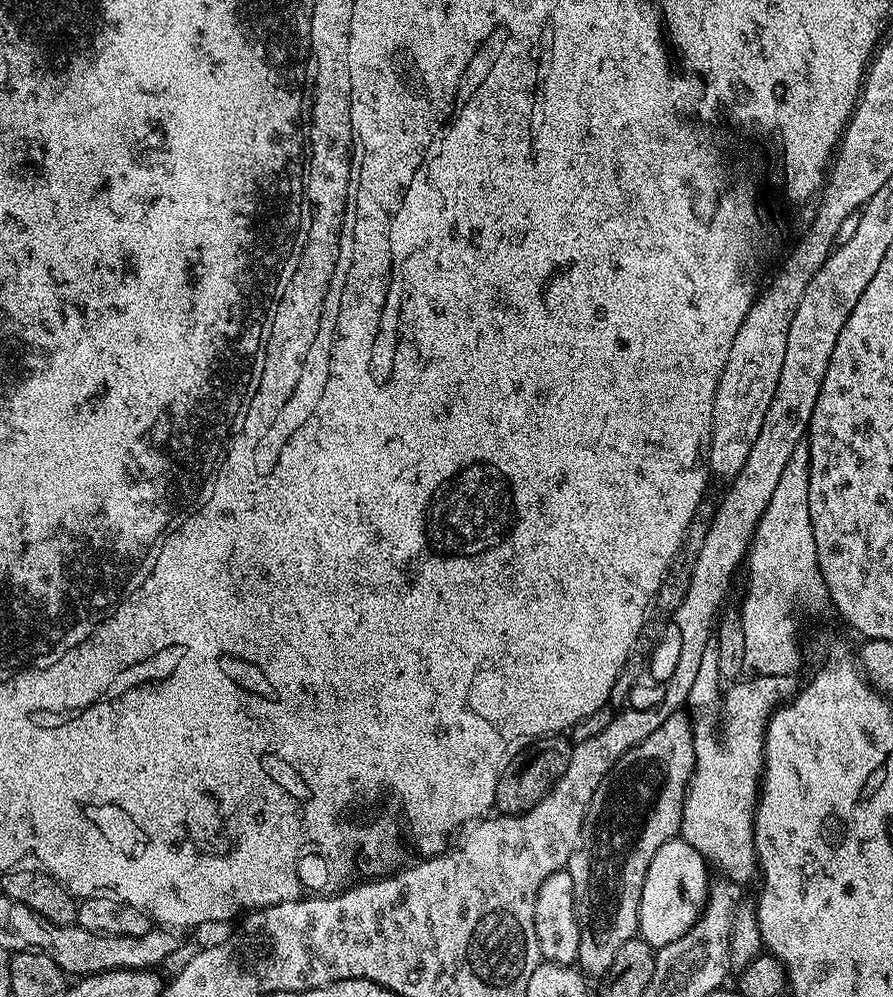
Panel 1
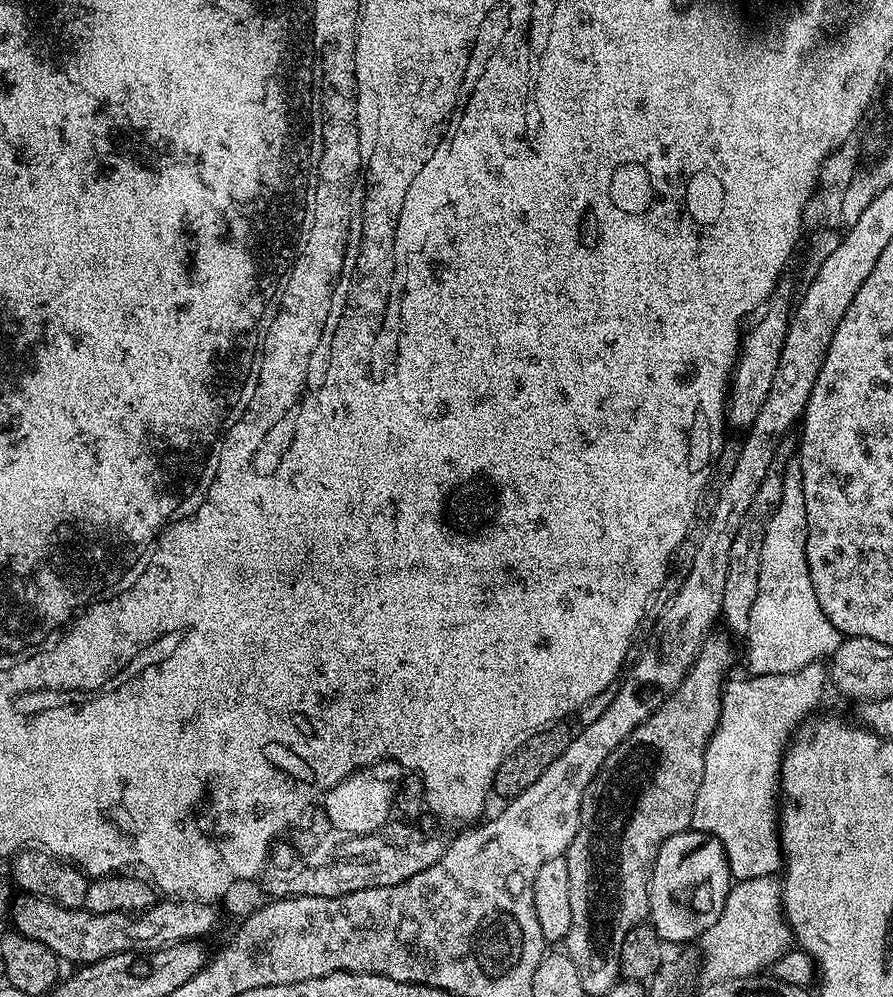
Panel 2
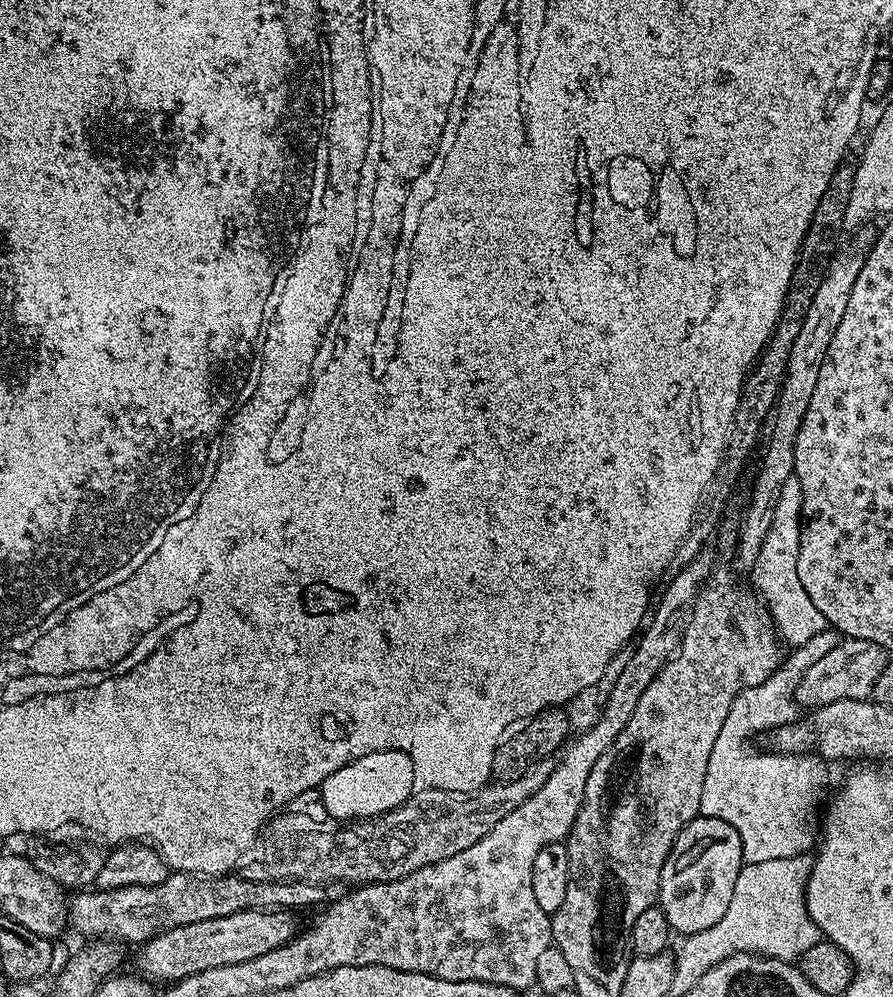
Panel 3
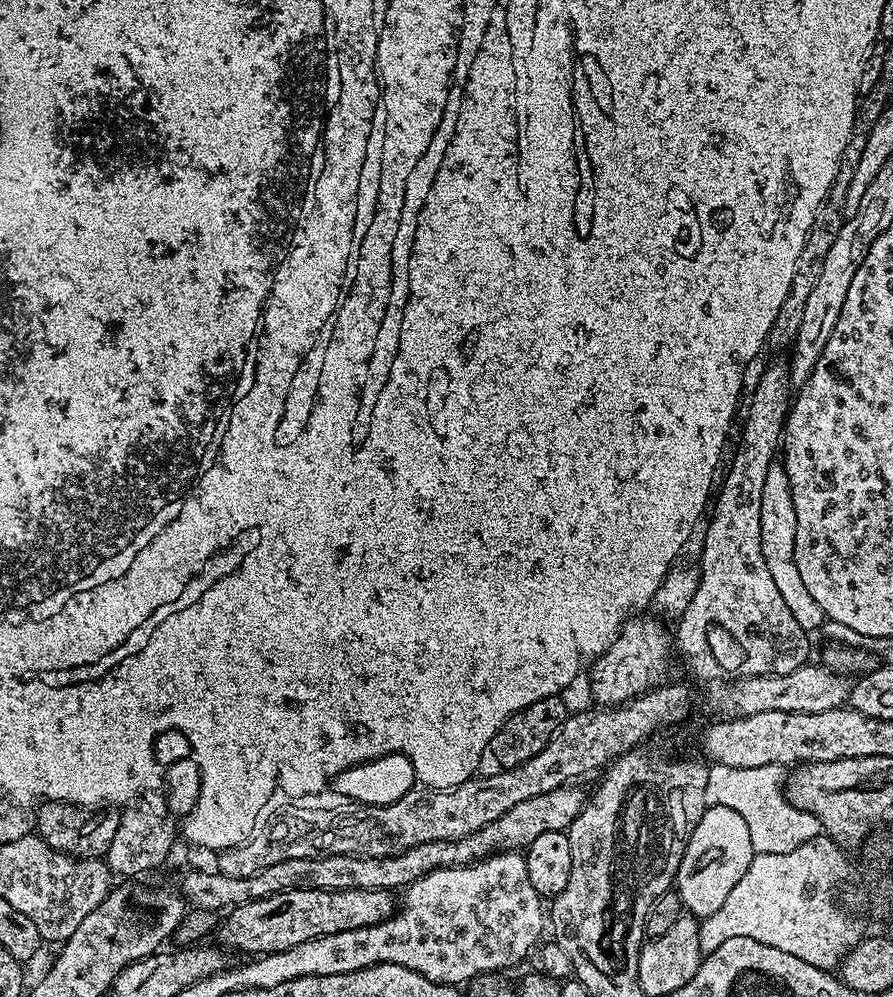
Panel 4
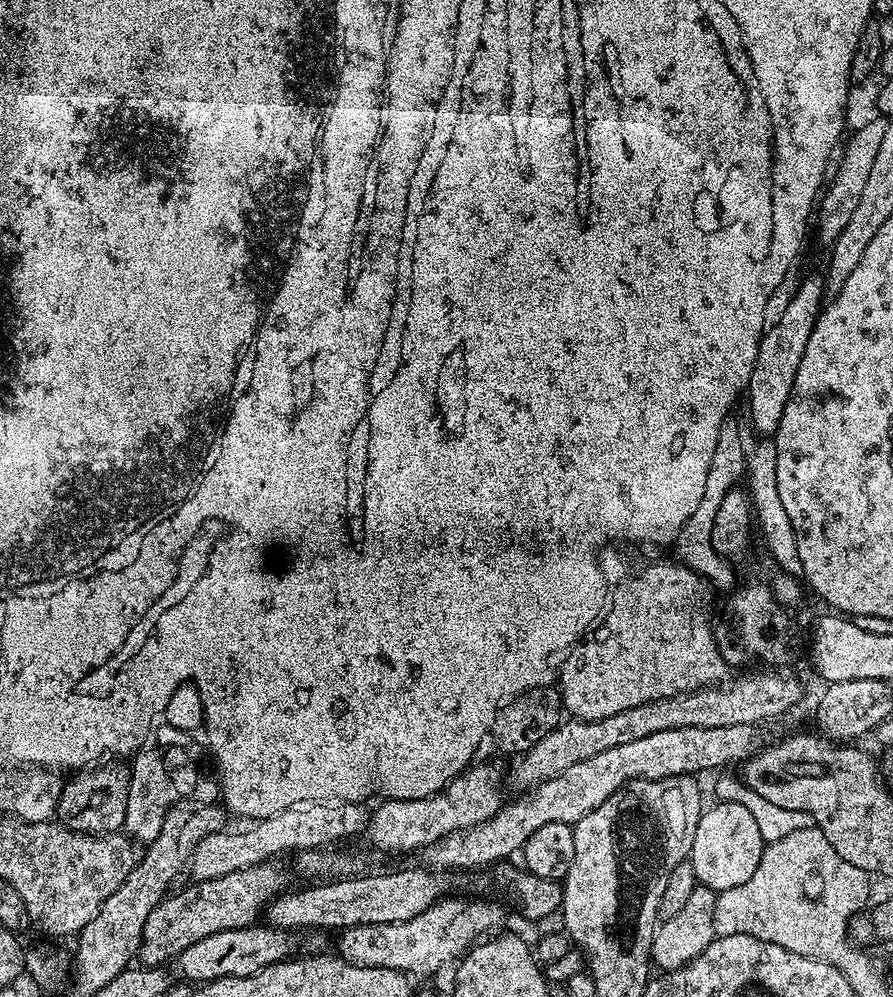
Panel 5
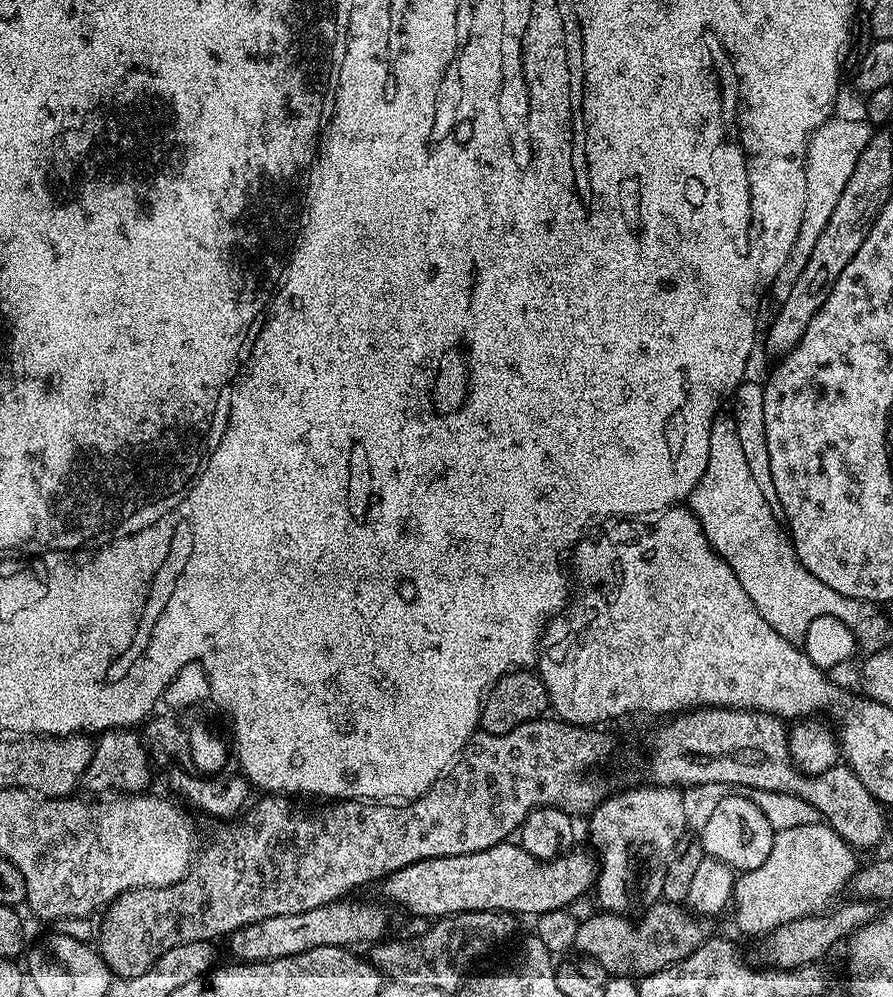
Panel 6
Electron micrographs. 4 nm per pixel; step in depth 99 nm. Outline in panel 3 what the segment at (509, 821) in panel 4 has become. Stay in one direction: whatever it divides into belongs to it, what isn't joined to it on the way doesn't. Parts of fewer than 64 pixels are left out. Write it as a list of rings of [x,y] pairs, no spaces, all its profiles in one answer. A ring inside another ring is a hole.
[[[172,872],[160,885],[132,885],[120,889],[88,891],[92,890],[80,890],[76,897],[71,897],[68,906],[71,931],[81,932],[88,936],[84,938],[93,941],[110,940],[140,946],[174,926],[206,922],[210,918],[226,918],[226,914],[238,914],[242,910],[279,912],[308,908],[311,904],[335,904],[346,894],[346,885],[340,880],[322,884],[311,884],[309,880],[254,882],[242,879],[239,874],[205,878],[189,876],[187,872]]]

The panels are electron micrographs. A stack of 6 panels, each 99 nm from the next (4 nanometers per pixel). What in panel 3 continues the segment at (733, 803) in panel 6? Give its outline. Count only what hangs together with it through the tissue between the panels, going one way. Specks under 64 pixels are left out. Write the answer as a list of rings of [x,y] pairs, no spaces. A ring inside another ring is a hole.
[[[709,816],[691,820],[678,834],[660,875],[658,907],[666,914],[669,929],[687,937],[714,926],[726,912],[744,865],[742,838],[734,826]]]

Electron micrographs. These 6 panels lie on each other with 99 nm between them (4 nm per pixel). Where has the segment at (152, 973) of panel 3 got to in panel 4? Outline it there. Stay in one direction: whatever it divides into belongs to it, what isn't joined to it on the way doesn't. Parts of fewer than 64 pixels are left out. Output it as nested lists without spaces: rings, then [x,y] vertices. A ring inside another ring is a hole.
[[[299,888],[298,890],[286,890],[285,892],[279,892],[273,896],[267,896],[266,898],[258,898],[257,900],[247,900],[245,904],[237,904],[235,908],[231,909],[227,913],[228,916],[219,921],[214,929],[214,940],[219,947],[225,950],[231,950],[233,948],[236,952],[252,952],[248,954],[259,954],[260,956],[268,956],[271,952],[281,952],[282,950],[290,950],[294,946],[302,946],[302,942],[310,942],[314,938],[322,938],[326,934],[338,934],[342,930],[358,930],[359,928],[365,928],[366,926],[372,926],[378,922],[387,919],[395,911],[397,905],[397,897],[392,892],[386,890],[322,890],[321,888]]]

